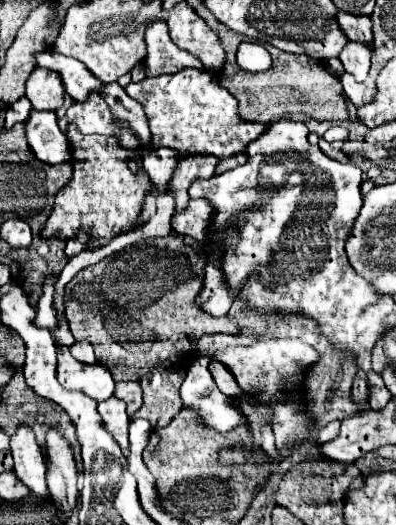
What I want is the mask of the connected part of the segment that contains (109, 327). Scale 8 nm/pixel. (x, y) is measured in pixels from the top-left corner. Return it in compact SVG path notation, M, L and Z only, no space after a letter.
M136 241L126 249L102 259L100 263L82 269L68 285L66 285L66 317L70 323L70 331L76 341L90 341L96 351L98 363L106 365L116 381L140 381L144 391L144 405L132 417L144 417L150 421L152 429L166 427L174 415L182 409L180 385L184 381L188 363L198 355L198 341L202 335L230 333L238 335L240 327L226 317L214 317L200 309L194 299L202 291L204 269L208 263L208 253L200 245L188 245L184 241Z

